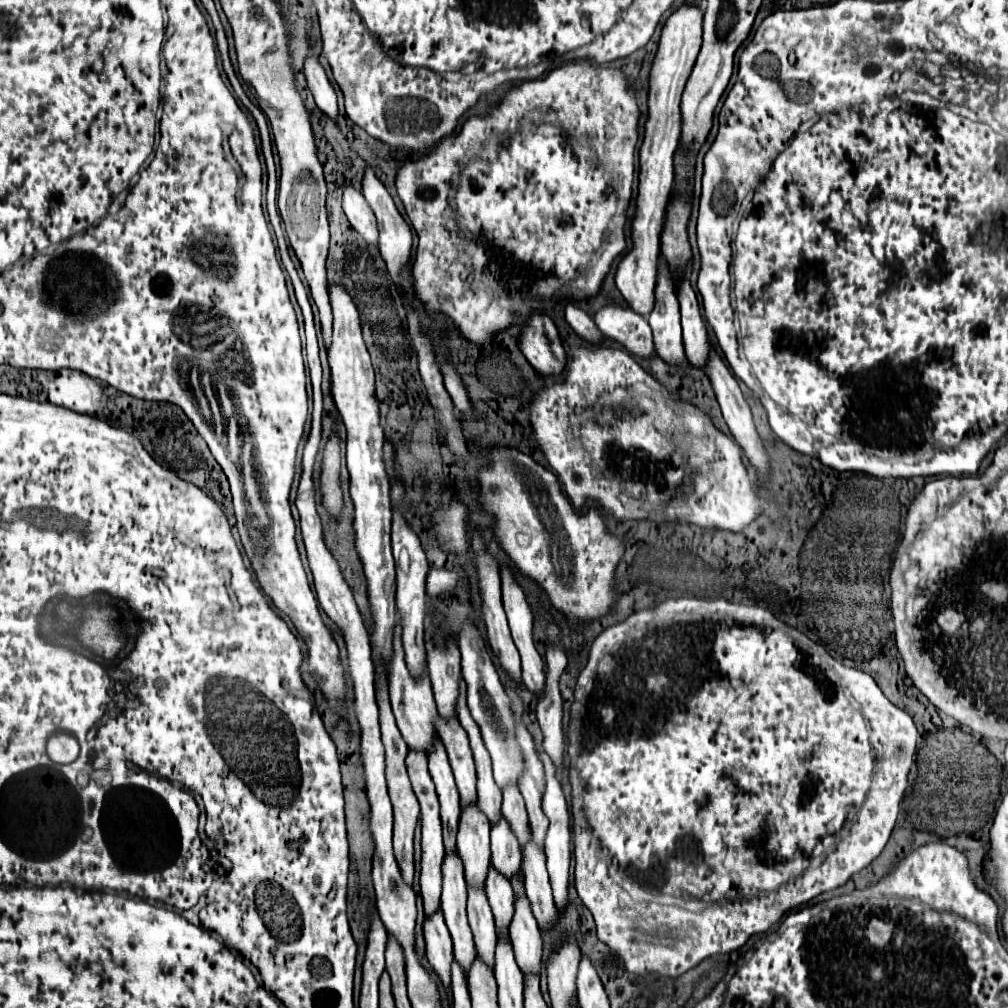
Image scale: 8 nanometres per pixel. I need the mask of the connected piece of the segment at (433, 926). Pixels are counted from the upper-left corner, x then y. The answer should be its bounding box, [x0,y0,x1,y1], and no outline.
[424,910,454,1004]

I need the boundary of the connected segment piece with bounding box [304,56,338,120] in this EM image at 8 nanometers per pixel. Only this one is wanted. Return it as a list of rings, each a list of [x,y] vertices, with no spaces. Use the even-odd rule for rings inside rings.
[[[308,56],[304,62],[304,74],[306,74],[306,82],[308,88],[318,104],[318,108],[328,114],[332,120],[338,118],[338,104],[336,104],[336,92],[324,72],[324,68],[320,66],[318,58]]]

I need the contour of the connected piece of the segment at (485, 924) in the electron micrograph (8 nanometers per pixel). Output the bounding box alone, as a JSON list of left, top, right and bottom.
[468,888,496,968]

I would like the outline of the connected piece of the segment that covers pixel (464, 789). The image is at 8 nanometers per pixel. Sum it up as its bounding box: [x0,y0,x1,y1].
[436,716,478,802]

